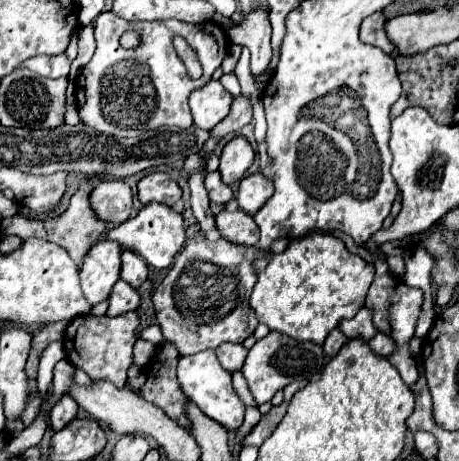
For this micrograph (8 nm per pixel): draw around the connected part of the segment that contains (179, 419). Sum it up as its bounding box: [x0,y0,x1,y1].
[139,341,191,429]

